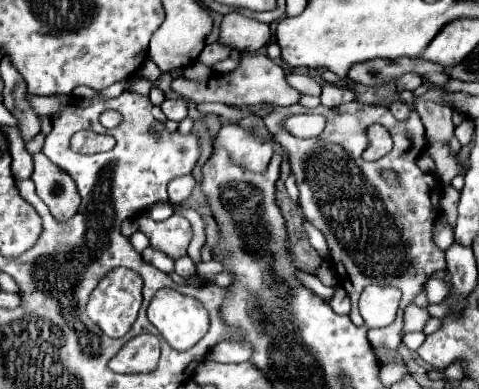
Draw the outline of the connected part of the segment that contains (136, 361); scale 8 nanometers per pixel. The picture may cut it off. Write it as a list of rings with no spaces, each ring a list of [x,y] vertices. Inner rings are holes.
[[[153,335],[133,337],[111,361],[115,373],[147,373],[159,361],[159,339]]]

